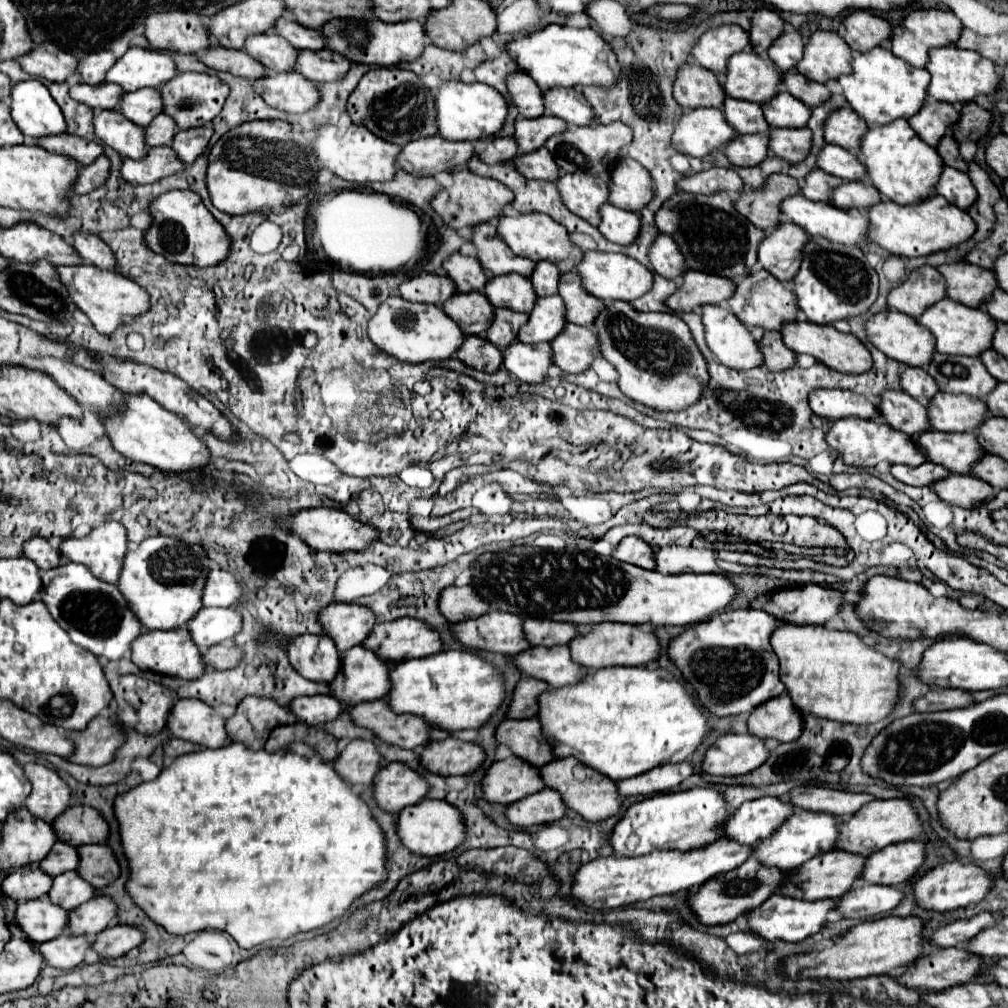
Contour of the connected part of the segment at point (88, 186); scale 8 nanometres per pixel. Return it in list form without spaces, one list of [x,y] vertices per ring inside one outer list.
[[[99,156],[95,162],[91,162],[89,166],[83,166],[81,172],[77,174],[77,180],[73,184],[73,194],[87,194],[95,188],[99,188],[99,184],[103,184],[103,180],[109,174],[109,160],[105,156]]]

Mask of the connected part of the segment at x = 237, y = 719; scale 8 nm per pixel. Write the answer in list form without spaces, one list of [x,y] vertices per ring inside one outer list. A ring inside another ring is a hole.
[[[247,696],[237,712],[227,720],[227,732],[235,742],[247,744],[251,750],[265,746],[269,732],[279,724],[295,724],[295,714],[267,696]]]

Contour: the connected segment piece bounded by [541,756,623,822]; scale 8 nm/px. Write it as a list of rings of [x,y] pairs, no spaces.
[[[573,756],[553,760],[551,764],[543,766],[541,772],[543,772],[543,780],[547,780],[547,788],[553,788],[553,790],[561,792],[565,804],[569,804],[569,808],[573,812],[581,814],[589,822],[607,820],[615,814],[619,814],[621,808],[623,808],[623,800],[621,800],[621,794],[617,790],[617,782],[599,774],[599,772],[595,772],[593,768],[585,766],[583,762],[579,762]]]

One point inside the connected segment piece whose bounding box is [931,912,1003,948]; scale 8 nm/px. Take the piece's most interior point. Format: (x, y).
(961, 930)

